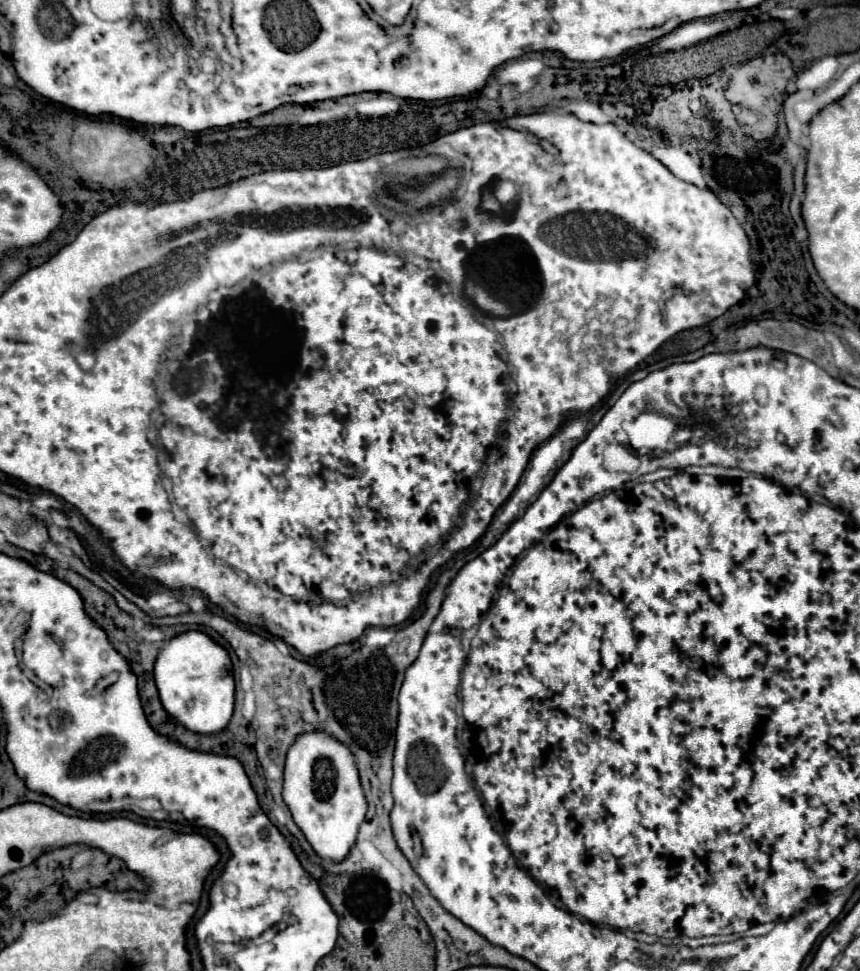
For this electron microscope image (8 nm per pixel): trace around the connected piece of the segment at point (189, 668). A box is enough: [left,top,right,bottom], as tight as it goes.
[155,630,235,734]

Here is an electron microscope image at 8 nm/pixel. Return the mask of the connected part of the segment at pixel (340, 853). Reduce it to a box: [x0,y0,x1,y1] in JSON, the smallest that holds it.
[283,730,367,862]

